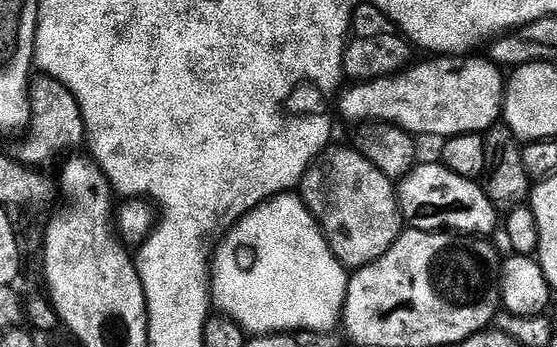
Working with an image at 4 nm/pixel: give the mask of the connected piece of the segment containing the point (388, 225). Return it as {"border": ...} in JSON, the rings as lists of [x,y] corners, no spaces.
{"border":[[[330,146],[301,178],[299,198],[325,232],[325,240],[341,266],[366,267],[375,262],[401,235],[401,202],[397,200],[394,180],[383,177],[360,150]]]}

